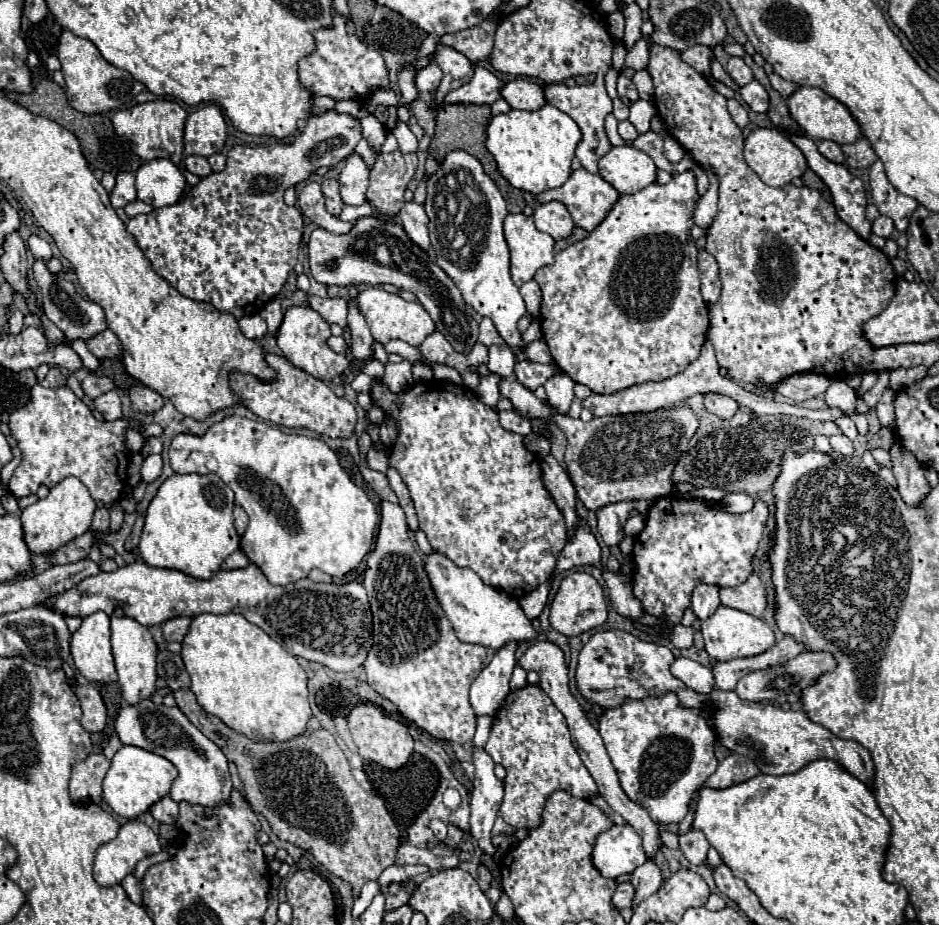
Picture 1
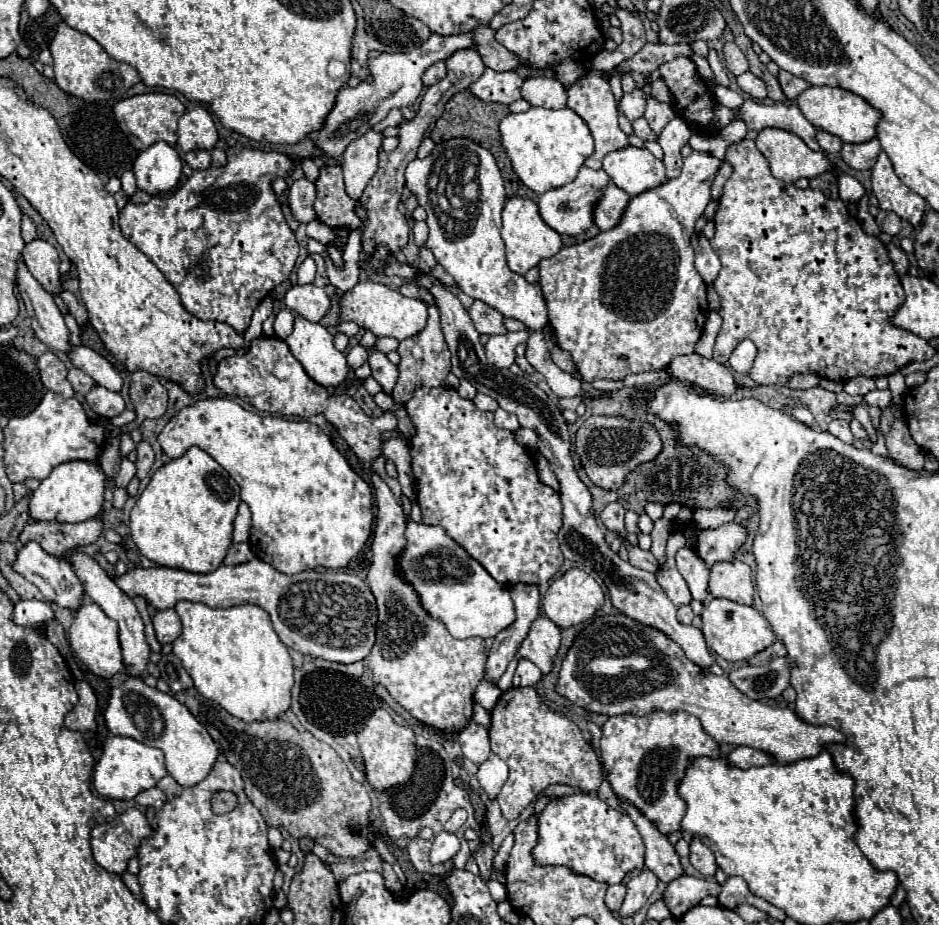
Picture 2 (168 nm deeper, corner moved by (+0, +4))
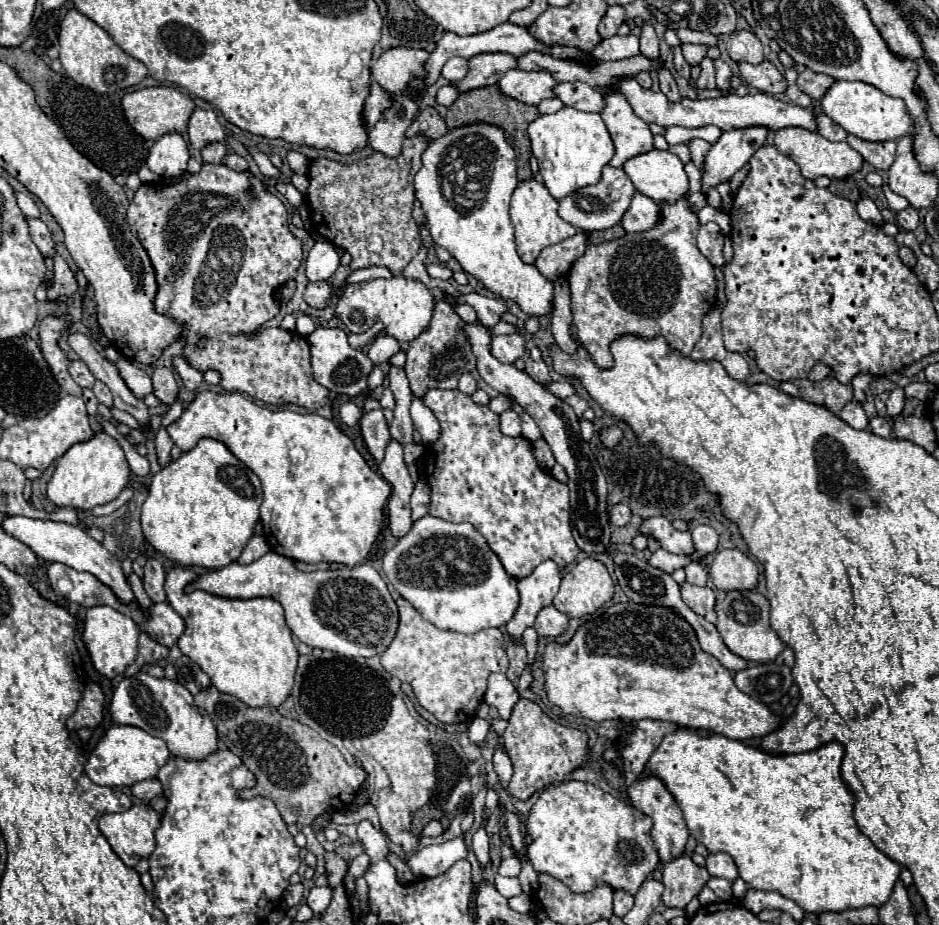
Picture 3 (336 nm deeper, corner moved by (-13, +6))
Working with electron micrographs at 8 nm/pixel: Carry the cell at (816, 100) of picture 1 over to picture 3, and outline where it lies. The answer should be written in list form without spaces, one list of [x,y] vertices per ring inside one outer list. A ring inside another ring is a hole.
[[[837,81],[821,99],[823,113],[829,115],[837,125],[847,133],[853,133],[865,141],[893,141],[903,135],[909,135],[915,127],[905,101],[899,97],[885,95],[877,87],[863,81]]]

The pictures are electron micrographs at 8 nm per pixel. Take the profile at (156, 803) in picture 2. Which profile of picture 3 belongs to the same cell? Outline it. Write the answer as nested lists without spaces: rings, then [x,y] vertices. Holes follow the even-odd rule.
[[[157,779],[137,781],[137,783],[133,783],[129,789],[131,789],[131,793],[133,793],[135,797],[139,797],[139,799],[145,801],[145,803],[149,803],[153,797],[157,797],[157,795],[163,793],[163,787],[161,787],[161,783],[159,783]]]

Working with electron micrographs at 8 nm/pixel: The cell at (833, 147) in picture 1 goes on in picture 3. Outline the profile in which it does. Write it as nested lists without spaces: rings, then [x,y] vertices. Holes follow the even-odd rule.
[[[815,113],[815,121],[817,121],[817,133],[823,135],[829,141],[845,141],[847,139],[847,131],[843,127],[839,127],[837,123],[833,123],[825,113]]]

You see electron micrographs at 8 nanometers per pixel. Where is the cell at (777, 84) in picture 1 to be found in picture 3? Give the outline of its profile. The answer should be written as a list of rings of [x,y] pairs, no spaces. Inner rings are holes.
[[[805,69],[805,71],[799,73],[799,77],[797,77],[799,89],[805,91],[805,93],[807,93],[809,97],[813,97],[815,101],[819,101],[833,83],[835,83],[833,77],[829,77],[829,75],[825,75],[825,73],[815,73],[815,71],[811,71],[811,69]]]

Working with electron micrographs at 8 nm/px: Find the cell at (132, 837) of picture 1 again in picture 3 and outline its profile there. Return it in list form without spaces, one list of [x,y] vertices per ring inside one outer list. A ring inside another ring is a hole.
[[[135,803],[123,813],[105,813],[99,817],[99,829],[111,843],[113,851],[129,867],[149,857],[155,849],[155,829],[159,813],[147,803]]]

